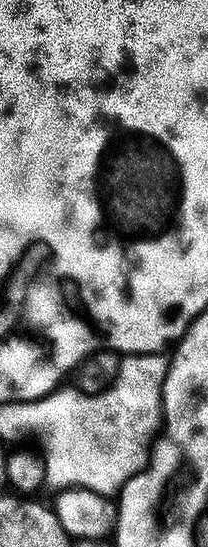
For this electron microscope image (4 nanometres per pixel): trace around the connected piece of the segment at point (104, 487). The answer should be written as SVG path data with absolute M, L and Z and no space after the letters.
M163 353L129 354L121 357L118 376L109 390L101 393L104 398L76 398L76 406L64 406L68 410L68 430L72 434L56 437L54 440L54 461L46 468L46 478L49 483L64 482L68 488L83 488L109 496L119 495L121 488L138 471L148 464L148 452L162 425L162 388L168 371L168 358Z

